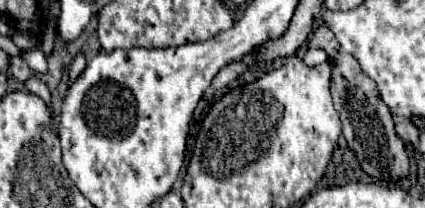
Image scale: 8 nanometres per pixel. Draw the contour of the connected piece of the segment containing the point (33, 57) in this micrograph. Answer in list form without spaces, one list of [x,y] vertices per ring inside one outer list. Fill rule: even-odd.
[[[40,49],[22,51],[22,57],[24,57],[24,61],[28,63],[28,67],[32,67],[32,71],[36,71],[36,73],[44,73],[44,71],[48,69],[46,55],[44,55]]]

